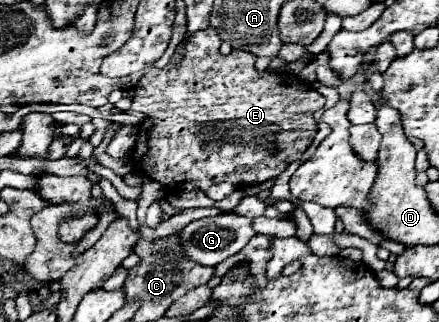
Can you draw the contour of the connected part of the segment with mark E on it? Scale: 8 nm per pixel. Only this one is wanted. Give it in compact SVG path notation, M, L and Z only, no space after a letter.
M206 28L206 30L200 30L196 34L192 34L192 38L188 40L186 44L186 50L184 50L184 58L180 64L170 64L166 68L152 68L150 72L146 72L140 82L138 82L138 90L136 90L136 96L134 96L134 102L130 106L130 112L140 112L144 116L144 120L140 122L138 126L138 138L136 138L136 148L132 152L132 162L138 170L142 170L148 178L156 180L158 184L162 184L162 188L168 192L168 194L176 194L176 192L190 192L190 190L202 190L206 192L212 184L218 184L218 182L230 182L234 186L254 186L254 184L262 184L274 176L278 176L284 166L288 166L290 162L298 160L304 150L312 144L314 136L316 136L316 120L314 120L314 112L320 110L324 104L326 104L326 98L314 90L314 88L308 88L304 84L300 84L298 76L294 74L286 74L286 72L258 72L254 68L256 64L256 56L252 52L246 52L246 50L232 50L230 54L223 56L220 54L220 36L214 28Z

